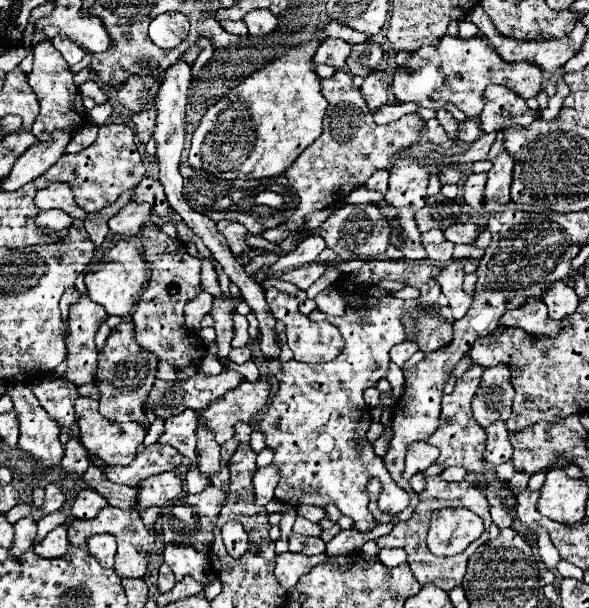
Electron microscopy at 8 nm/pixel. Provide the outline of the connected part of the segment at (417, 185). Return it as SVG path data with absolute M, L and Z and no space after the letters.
M399 157L393 163L391 171L389 171L389 189L385 193L385 199L387 199L389 205L399 209L399 231L405 237L405 243L403 243L401 251L403 251L405 259L427 259L427 253L425 253L425 249L421 245L421 233L419 233L419 229L415 225L413 215L415 215L415 211L419 211L425 205L425 197L427 197L425 191L427 191L429 177L431 177L429 171L423 165L419 165L419 161L413 159L413 157Z

